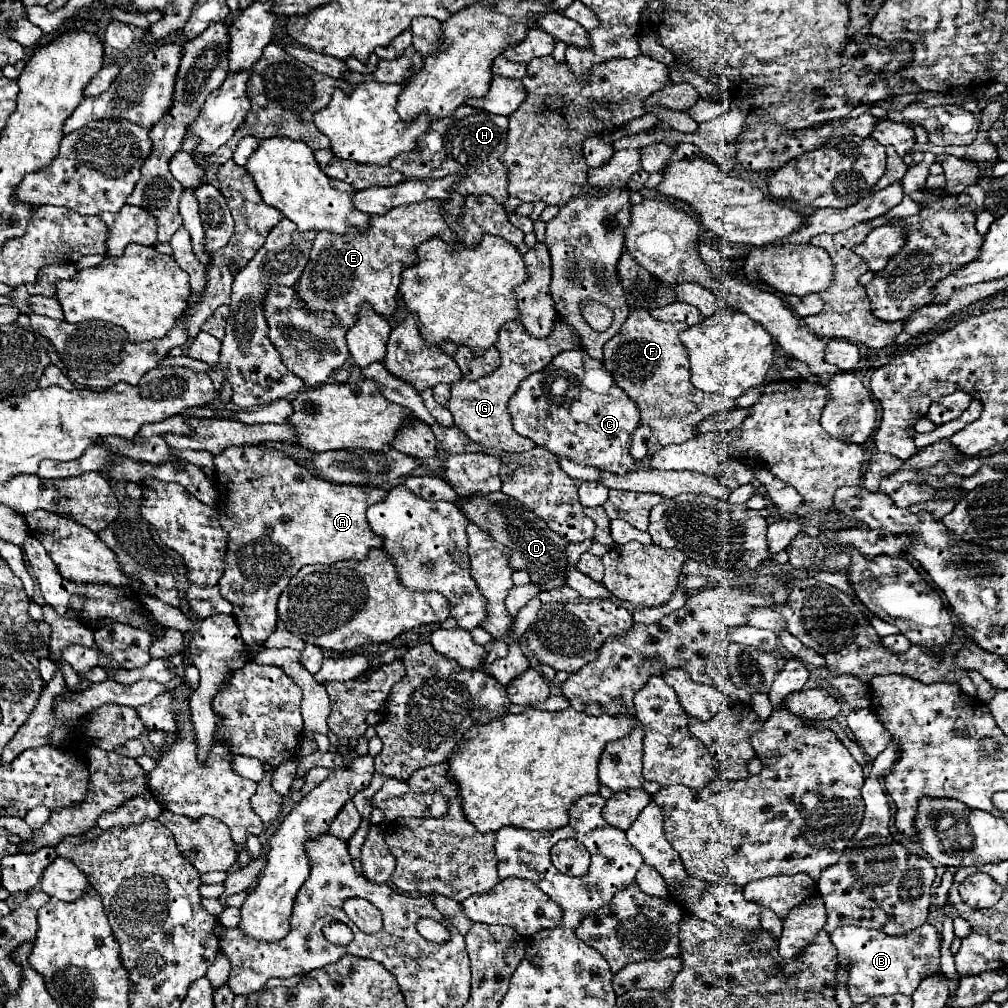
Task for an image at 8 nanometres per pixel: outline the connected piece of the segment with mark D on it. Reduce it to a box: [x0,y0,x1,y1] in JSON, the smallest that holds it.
[457,492,571,590]

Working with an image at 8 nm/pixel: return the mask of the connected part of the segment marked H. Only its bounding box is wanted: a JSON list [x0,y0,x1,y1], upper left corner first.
[391,106,509,204]

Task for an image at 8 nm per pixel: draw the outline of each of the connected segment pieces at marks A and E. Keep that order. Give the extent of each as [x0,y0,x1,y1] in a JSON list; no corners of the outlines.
[[215,446,387,646],[295,202,457,330]]

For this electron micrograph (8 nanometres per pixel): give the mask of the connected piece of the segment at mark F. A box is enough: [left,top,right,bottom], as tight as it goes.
[603,310,735,446]

